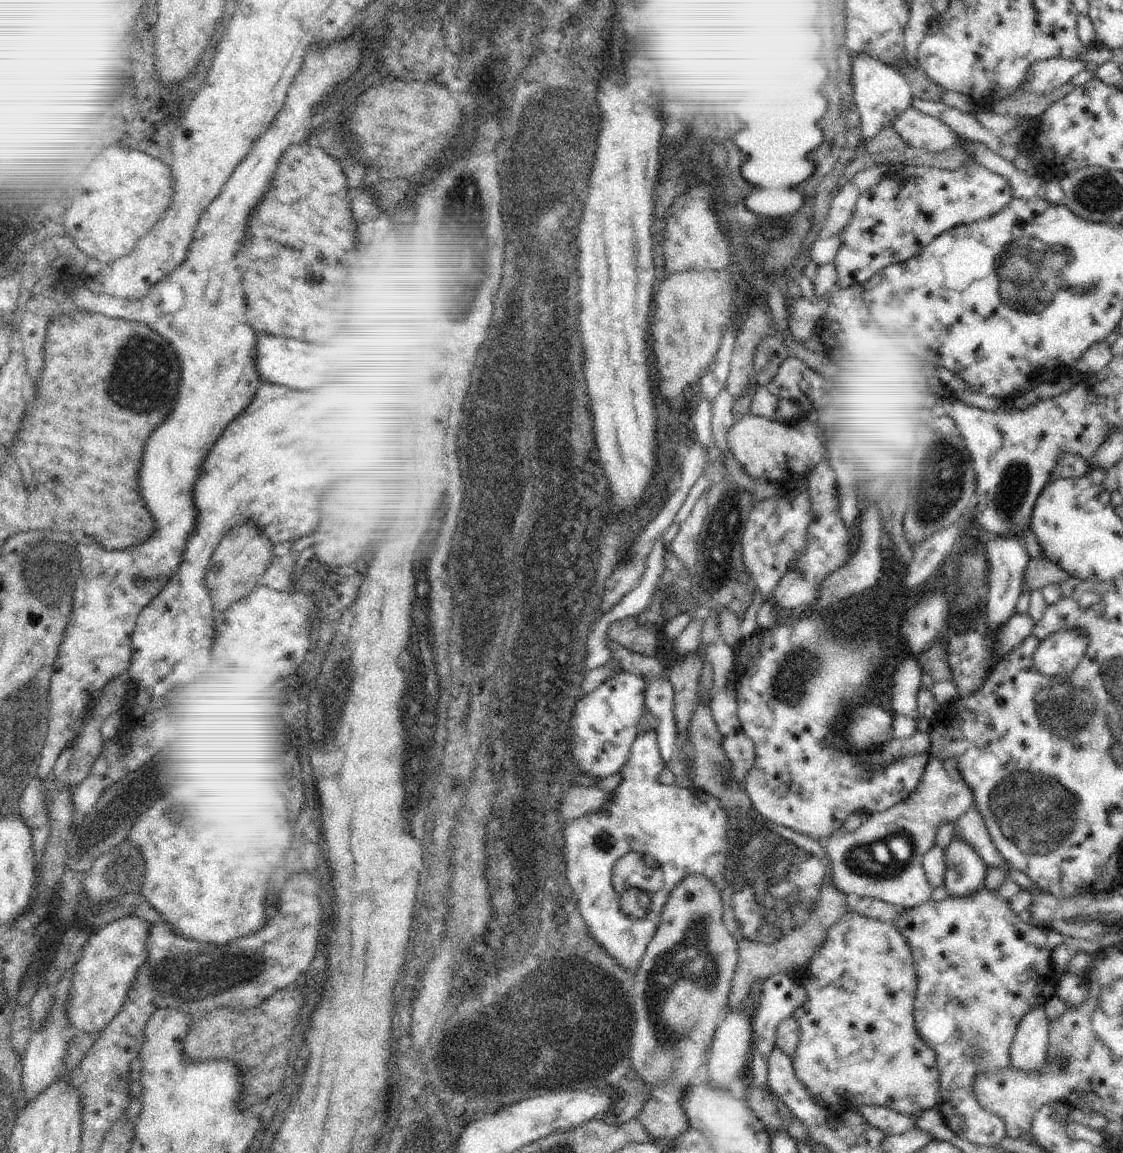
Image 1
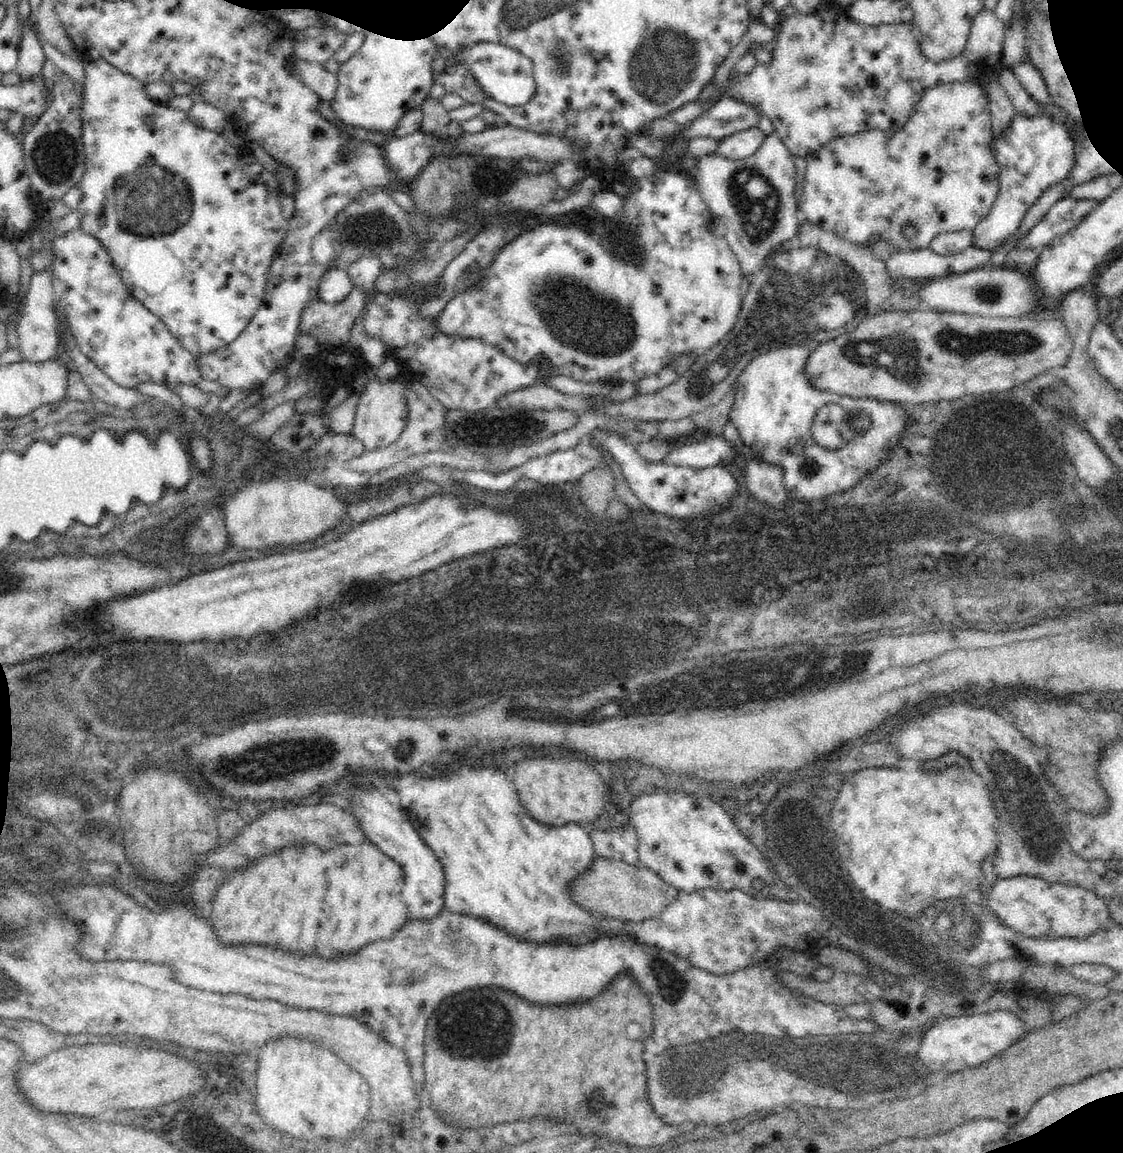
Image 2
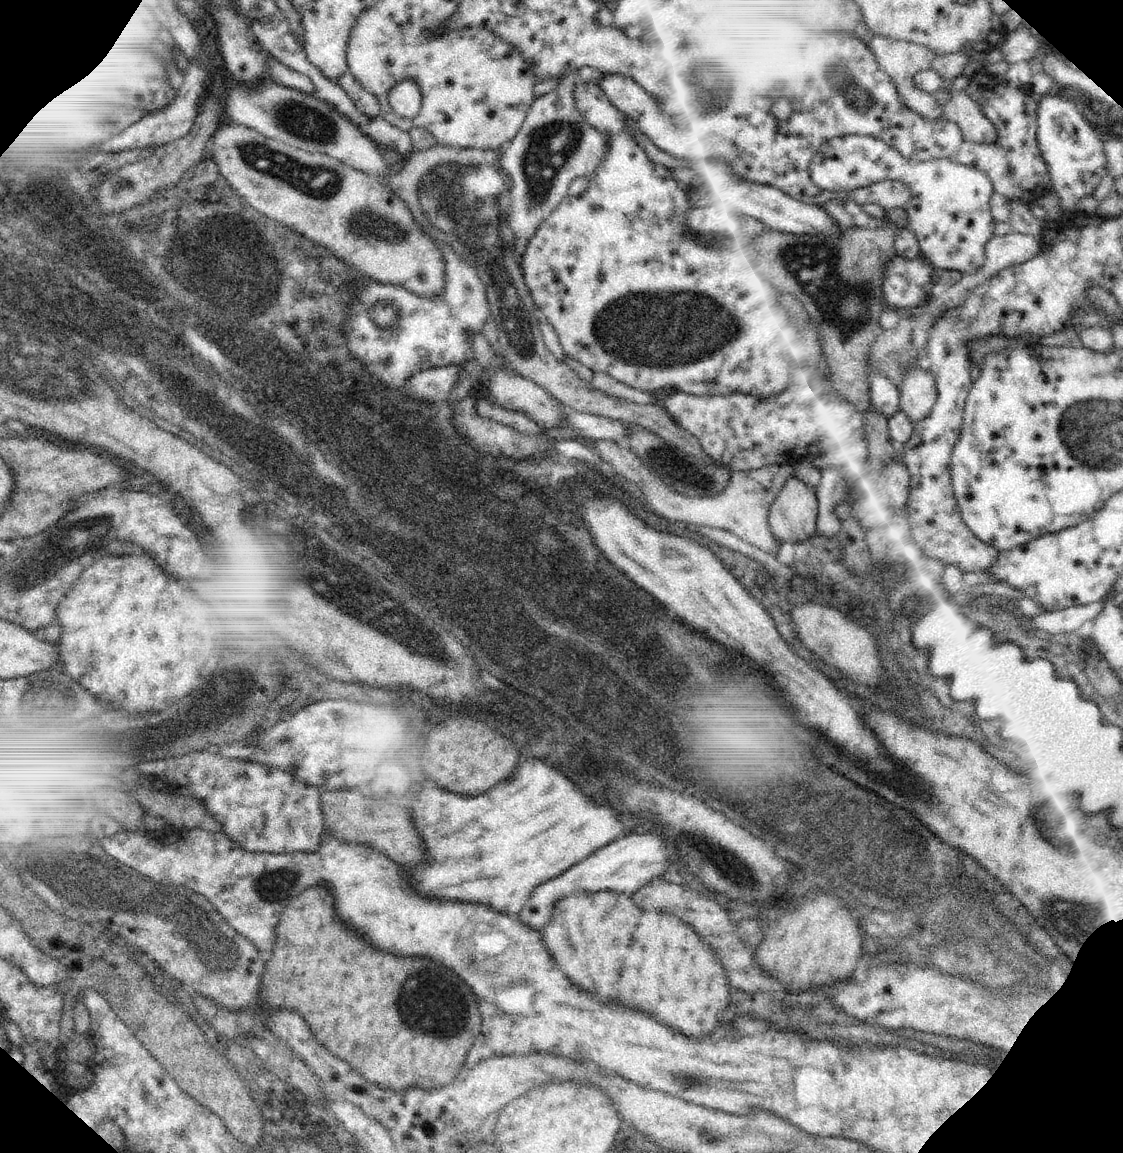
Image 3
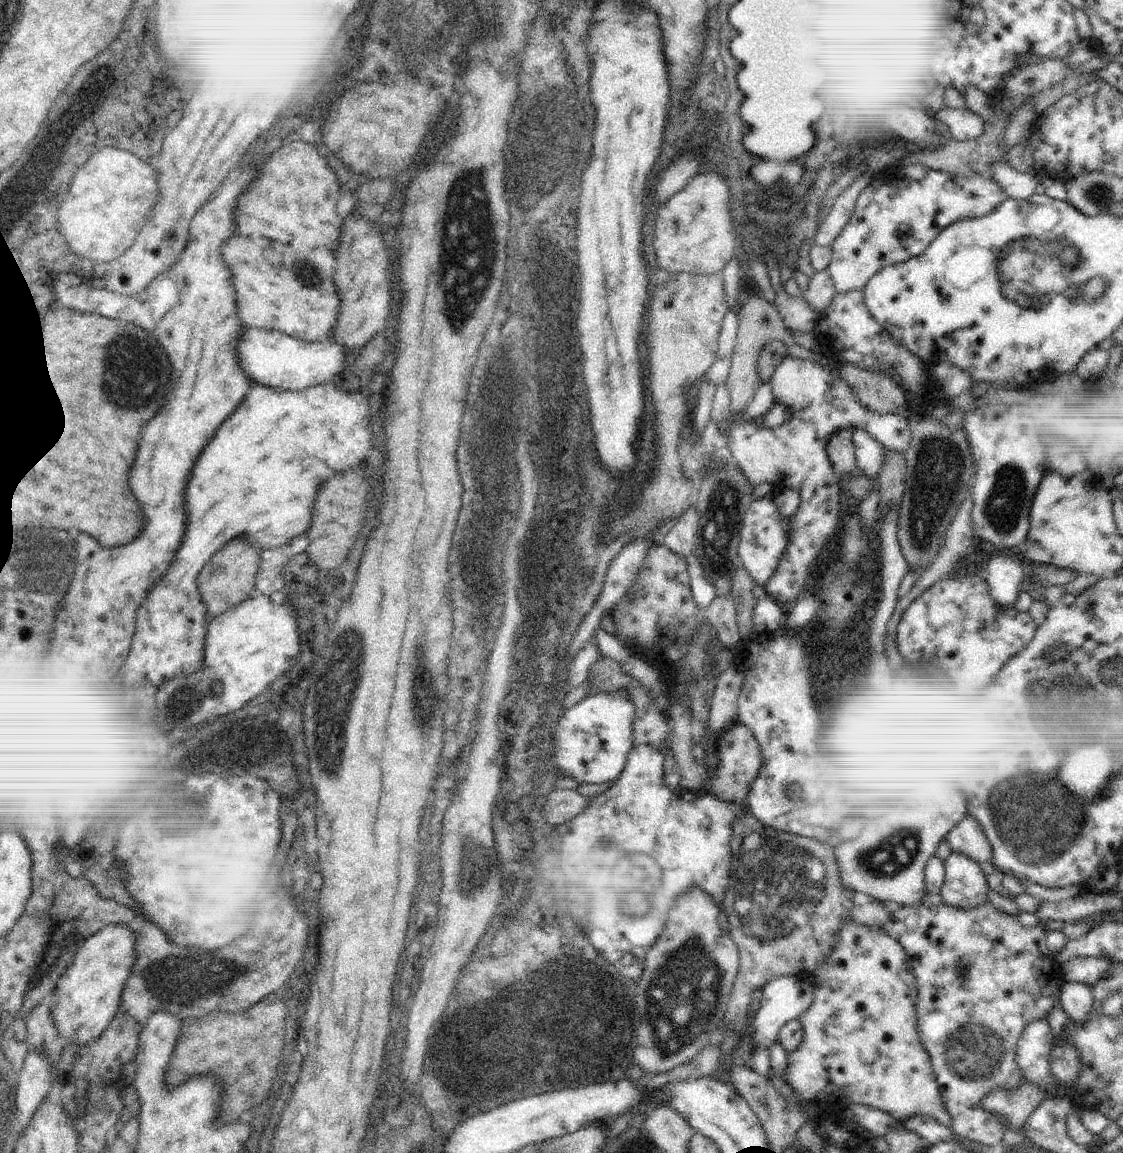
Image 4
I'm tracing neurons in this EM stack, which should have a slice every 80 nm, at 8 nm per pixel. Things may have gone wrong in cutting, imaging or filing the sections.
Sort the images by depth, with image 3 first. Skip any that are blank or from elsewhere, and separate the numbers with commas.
3, 2, 1, 4

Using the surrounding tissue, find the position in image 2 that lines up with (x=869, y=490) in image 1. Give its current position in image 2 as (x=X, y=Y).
(x=399, y=301)

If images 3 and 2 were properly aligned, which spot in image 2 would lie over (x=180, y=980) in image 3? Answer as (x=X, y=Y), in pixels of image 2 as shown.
(x=711, y=1112)

